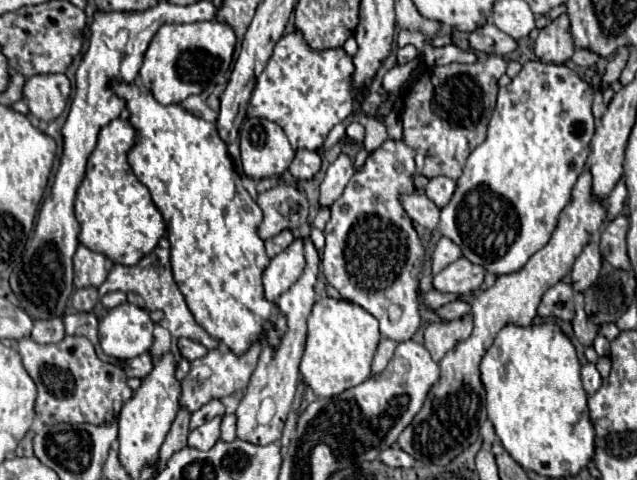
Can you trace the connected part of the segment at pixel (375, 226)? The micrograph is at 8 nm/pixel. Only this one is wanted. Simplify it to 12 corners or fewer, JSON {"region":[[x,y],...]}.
{"region":[[384,141],[326,223],[322,269],[402,343],[424,249],[414,149]]}

